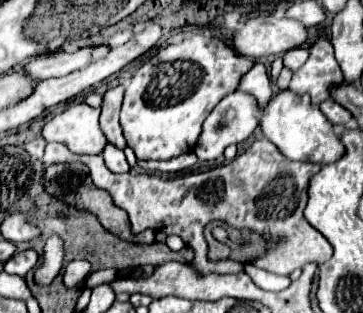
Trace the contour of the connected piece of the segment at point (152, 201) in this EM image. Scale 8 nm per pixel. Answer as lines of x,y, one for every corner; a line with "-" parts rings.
268,139
256,141
246,153
226,165
174,179
162,179
160,175
148,173
116,175
104,167
102,155
76,155
60,143
46,143
42,161
44,165
68,161
84,163
92,173
94,185
108,191
116,207
128,211
134,235
154,229
182,237
182,241
194,249
192,267
201,275
238,273
244,269
243,263
231,259
212,261
208,258
204,227
210,221
224,221
234,229
250,229
262,235
270,247
260,255
260,269
276,275
290,275
310,261
322,265
332,257
330,243
308,225
302,215
308,201
308,181
320,171
320,165
286,159

